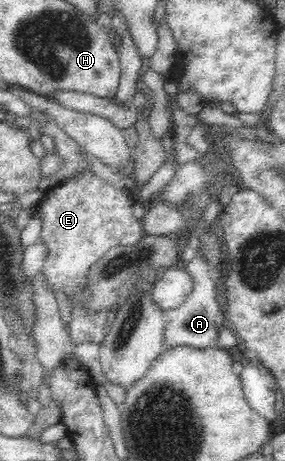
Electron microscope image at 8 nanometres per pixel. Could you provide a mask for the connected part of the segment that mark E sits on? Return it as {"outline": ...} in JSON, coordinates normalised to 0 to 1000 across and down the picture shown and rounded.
{"outline":[[[344,382],[263,384],[158,416],[123,464],[144,473],[144,518],[172,536],[147,594],[165,627],[221,631],[249,657],[249,694],[228,705],[263,748],[365,738],[375,672],[312,683],[281,670],[295,640],[274,640],[274,618],[358,553],[396,534],[474,531],[509,510],[498,475],[467,445],[449,412],[404,410]]]}

